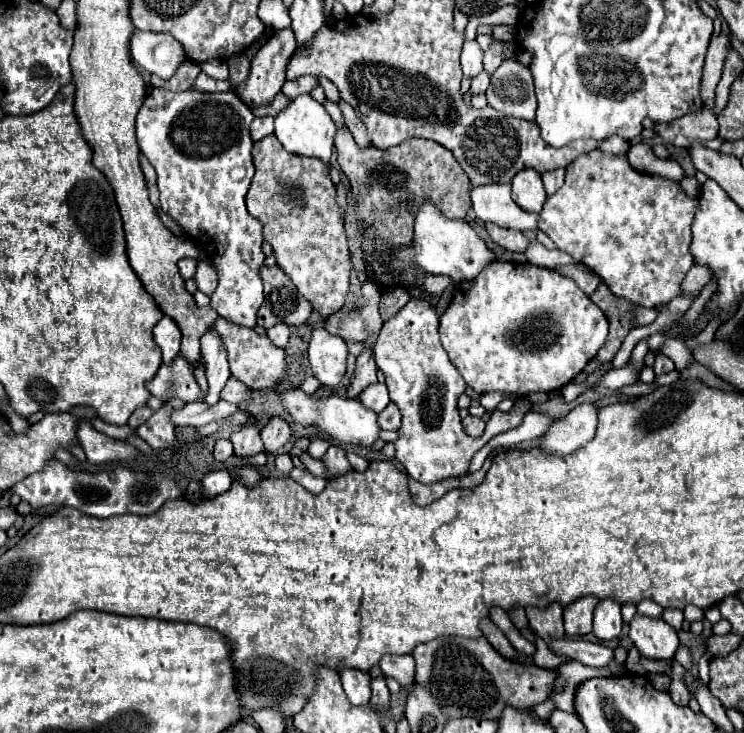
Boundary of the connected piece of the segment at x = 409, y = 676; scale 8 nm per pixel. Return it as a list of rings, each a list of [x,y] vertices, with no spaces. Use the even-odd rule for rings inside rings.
[[[386,654],[380,660],[380,668],[384,676],[396,678],[404,688],[414,682],[414,658],[410,654]]]

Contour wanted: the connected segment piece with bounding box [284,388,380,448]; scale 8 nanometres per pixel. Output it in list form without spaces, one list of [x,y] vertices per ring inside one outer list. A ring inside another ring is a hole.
[[[290,388],[284,392],[284,406],[296,422],[300,422],[304,426],[318,426],[322,434],[328,434],[338,442],[370,448],[378,440],[378,434],[380,434],[378,414],[374,410],[368,410],[358,398],[350,400],[350,398],[330,396],[330,398],[316,402],[314,398],[304,394],[300,388]]]

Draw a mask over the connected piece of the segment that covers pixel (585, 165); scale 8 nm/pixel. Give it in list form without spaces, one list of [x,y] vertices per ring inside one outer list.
[[[590,150],[568,164],[564,186],[546,198],[538,228],[550,236],[558,250],[596,272],[616,296],[646,308],[656,308],[682,294],[682,280],[692,268],[690,242],[696,208],[698,198],[688,196],[678,182],[664,176],[646,176],[634,170],[626,156]]]

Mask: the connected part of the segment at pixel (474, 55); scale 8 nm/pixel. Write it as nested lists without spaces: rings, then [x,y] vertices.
[[[476,40],[464,42],[462,54],[460,54],[460,62],[462,62],[464,76],[474,78],[482,70],[482,56],[484,56],[484,52],[480,50],[480,46],[478,46]]]

